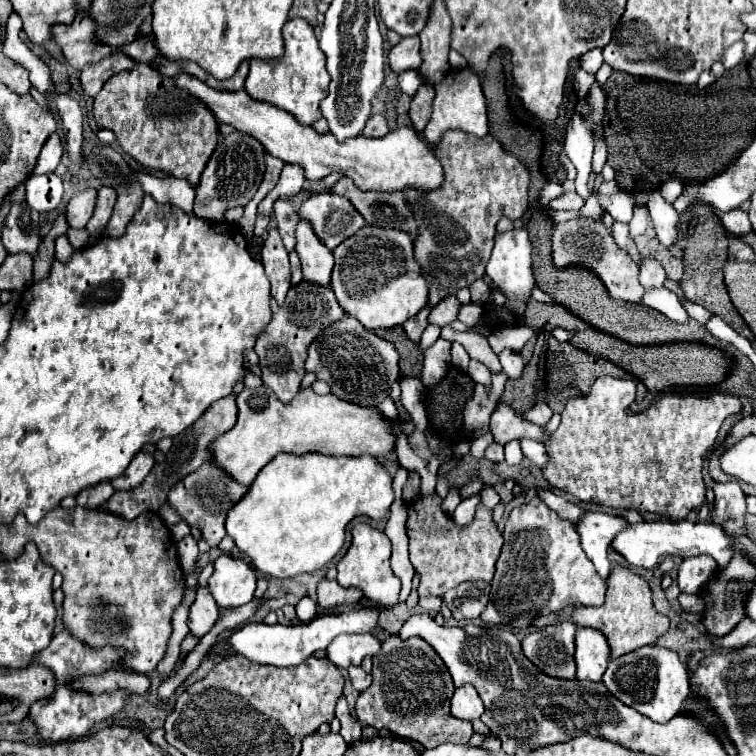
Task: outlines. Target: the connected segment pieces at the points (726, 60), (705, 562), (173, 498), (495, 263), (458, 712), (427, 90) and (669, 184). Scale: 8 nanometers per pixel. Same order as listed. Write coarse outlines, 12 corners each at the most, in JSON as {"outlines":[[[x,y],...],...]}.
{"outlines":[[[744,43],[730,45],[722,55],[724,69],[744,59]],[[710,555],[684,559],[678,567],[678,587],[698,593],[714,573]],[[206,461],[168,503],[216,547],[248,487]],[[526,227],[496,233],[486,275],[510,303],[530,301]],[[474,685],[456,689],[452,715],[472,721],[484,713]],[[422,83],[410,103],[418,131],[432,115],[434,87]],[[670,179],[662,185],[662,195],[672,203],[684,191],[684,183]]]}

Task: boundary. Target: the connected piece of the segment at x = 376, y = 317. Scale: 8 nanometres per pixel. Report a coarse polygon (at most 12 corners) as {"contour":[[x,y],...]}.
{"contour":[[364,225],[332,253],[332,291],[366,329],[428,305],[410,235]]}

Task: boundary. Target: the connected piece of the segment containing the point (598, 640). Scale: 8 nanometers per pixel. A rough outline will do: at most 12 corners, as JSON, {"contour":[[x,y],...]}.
{"contour":[[578,627],[578,679],[602,681],[610,647],[592,627]]}

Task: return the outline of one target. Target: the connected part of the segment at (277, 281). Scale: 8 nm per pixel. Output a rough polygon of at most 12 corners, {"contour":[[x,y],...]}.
{"contour":[[278,229],[268,231],[262,265],[282,305],[290,263]]}

